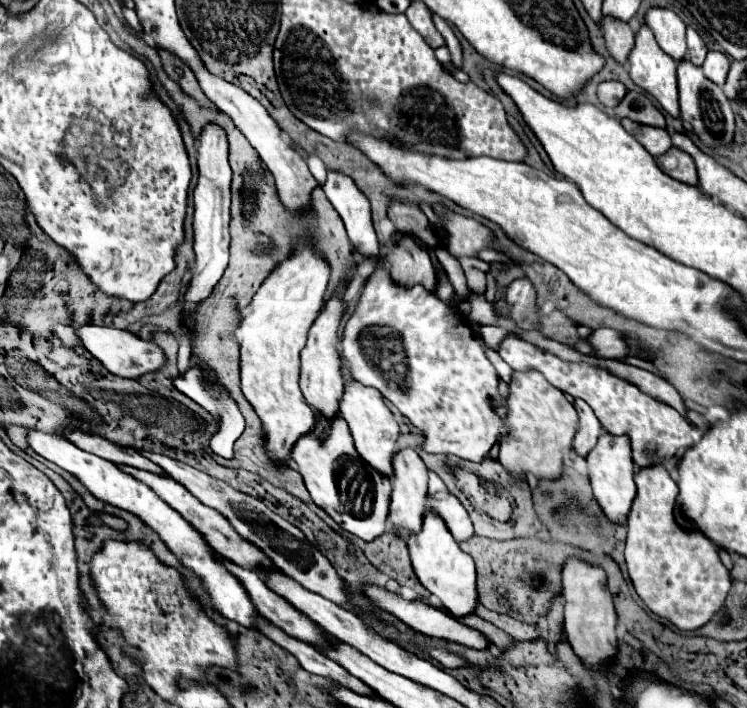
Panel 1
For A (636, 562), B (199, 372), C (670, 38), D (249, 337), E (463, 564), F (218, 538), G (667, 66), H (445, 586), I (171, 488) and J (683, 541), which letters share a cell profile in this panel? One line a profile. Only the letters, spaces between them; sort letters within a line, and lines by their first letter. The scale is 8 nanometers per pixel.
A J
B
C
D
E H
F I
G

